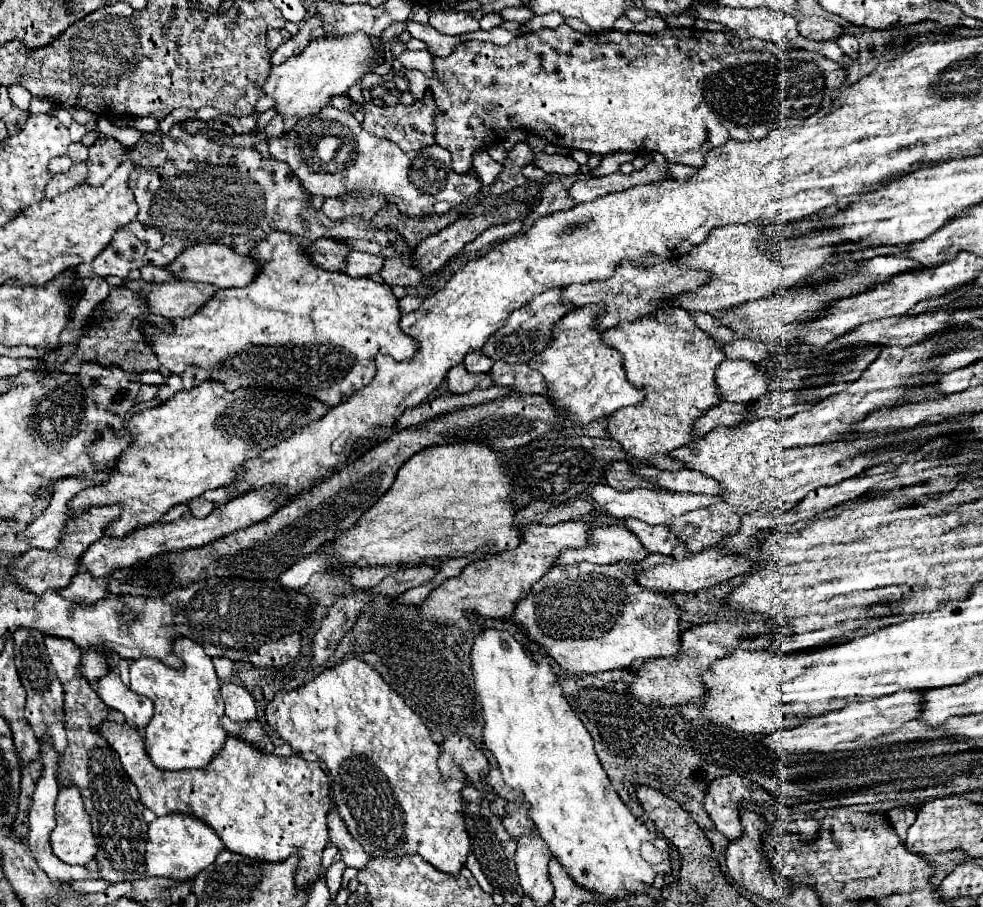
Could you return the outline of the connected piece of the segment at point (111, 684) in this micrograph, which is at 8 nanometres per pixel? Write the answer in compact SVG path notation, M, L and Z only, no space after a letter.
M111 668L105 678L97 680L97 694L99 698L109 706L127 718L127 724L135 728L147 726L147 722L153 716L153 702L149 698L143 698L139 694L133 694L119 678L119 672Z

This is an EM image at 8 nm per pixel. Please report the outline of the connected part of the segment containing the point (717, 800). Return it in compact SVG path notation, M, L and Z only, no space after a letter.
M739 774L715 778L705 792L703 806L717 830L727 836L727 840L737 840L741 836L741 800L749 800L749 780Z

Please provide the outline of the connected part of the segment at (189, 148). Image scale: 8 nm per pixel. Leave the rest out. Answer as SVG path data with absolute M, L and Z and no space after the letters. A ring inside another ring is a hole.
M175 124L167 134L159 136L153 132L143 134L143 138L137 142L137 146L131 148L129 154L125 154L125 146L119 144L113 138L99 138L91 148L89 148L89 176L87 184L99 186L109 178L109 174L127 158L135 162L135 170L131 174L129 186L135 194L137 206L139 206L139 216L135 222L129 226L121 228L111 244L95 258L91 264L79 264L75 270L79 272L79 278L95 278L95 276L119 276L125 278L133 268L141 268L147 264L155 266L167 266L171 264L185 248L191 248L195 244L211 244L219 242L229 248L233 248L239 254L247 254L251 246L245 242L257 238L263 240L271 230L281 230L297 236L305 236L309 240L319 240L319 238L337 238L345 240L353 250L359 252L369 252L377 254L381 258L409 258L413 254L413 248L405 244L403 236L395 228L377 228L373 226L371 220L365 220L361 216L349 216L341 222L329 220L321 210L313 208L309 192L301 188L301 182L297 176L291 172L291 168L285 162L273 160L273 158L263 158L255 148L233 148L225 146L219 142L209 140L203 136L203 132L197 134L187 134L181 124ZM389 232L395 234L395 242L389 240Z

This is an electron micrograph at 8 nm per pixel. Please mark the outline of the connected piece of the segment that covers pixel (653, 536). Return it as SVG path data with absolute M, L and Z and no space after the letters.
M599 514L595 518L599 518L601 524L611 524L611 522L625 522L625 524L629 524L629 528L639 536L641 544L649 552L661 552L665 556L671 556L673 548L679 544L677 536L673 536L673 532L669 532L667 526L649 526L649 524L645 524L641 520L635 520L635 518L613 520L611 516L605 516L605 514Z

